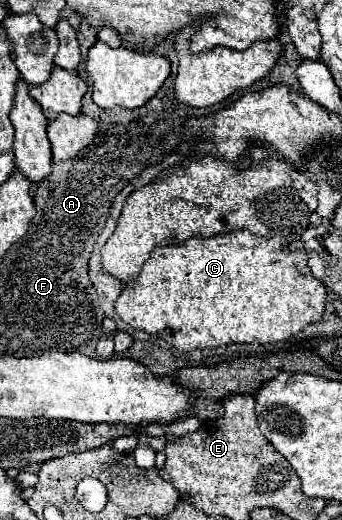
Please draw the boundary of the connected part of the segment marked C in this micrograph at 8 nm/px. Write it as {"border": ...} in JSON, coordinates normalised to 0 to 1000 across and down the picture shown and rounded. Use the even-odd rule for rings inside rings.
{"border":[[[716,440],[629,456],[558,456],[529,471],[482,471],[442,487],[406,533],[365,548],[336,579],[336,602],[389,633],[459,644],[547,679],[564,671],[629,671],[675,660],[810,660],[839,656],[898,625],[933,621],[950,594],[950,548],[909,529],[898,490],[874,460],[751,456]]]}

